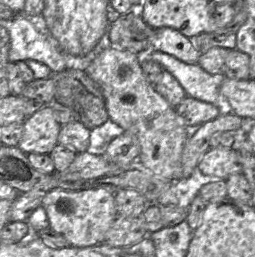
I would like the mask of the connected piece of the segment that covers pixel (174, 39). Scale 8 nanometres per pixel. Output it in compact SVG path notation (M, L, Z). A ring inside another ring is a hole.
M167 27L155 29L150 49L162 51L189 64L196 64L201 56L190 38Z

